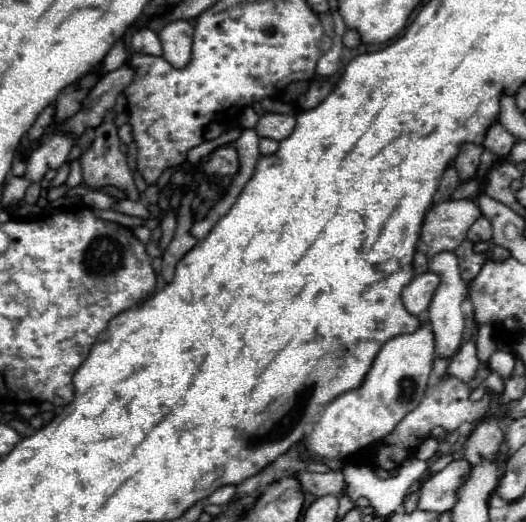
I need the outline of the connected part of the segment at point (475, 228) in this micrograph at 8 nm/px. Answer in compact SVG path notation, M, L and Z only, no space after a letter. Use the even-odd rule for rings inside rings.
M479 216L479 218L475 220L475 224L469 228L467 238L469 238L471 242L491 240L491 222L489 222L485 216Z

